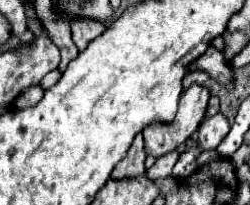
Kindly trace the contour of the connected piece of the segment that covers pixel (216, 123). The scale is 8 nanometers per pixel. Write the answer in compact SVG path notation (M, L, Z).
M217 113L215 117L207 117L197 131L197 141L201 151L215 151L219 143L227 137L227 133L229 133L229 123L221 113Z

